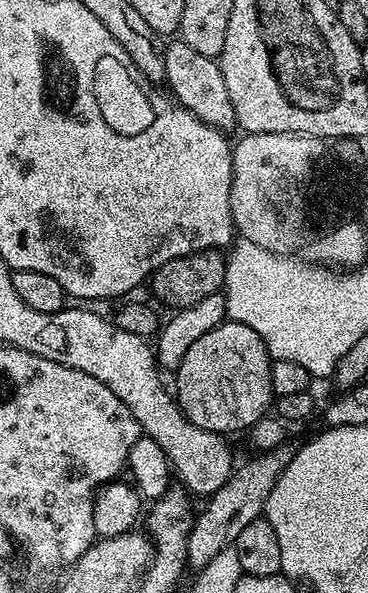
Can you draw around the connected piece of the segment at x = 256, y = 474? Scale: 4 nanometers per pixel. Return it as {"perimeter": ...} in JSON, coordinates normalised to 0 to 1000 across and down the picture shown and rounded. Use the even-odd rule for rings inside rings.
{"perimeter":[[[761,747],[747,754],[728,754],[720,764],[698,767],[688,777],[674,777],[663,786],[644,789],[592,828],[582,828],[563,840],[554,860],[530,867],[522,894],[511,904],[508,958],[538,963],[592,936],[592,929],[639,921],[647,902],[679,882],[709,877],[717,852],[728,847],[734,828],[745,815],[766,801],[772,789],[793,779],[796,752]]]}

